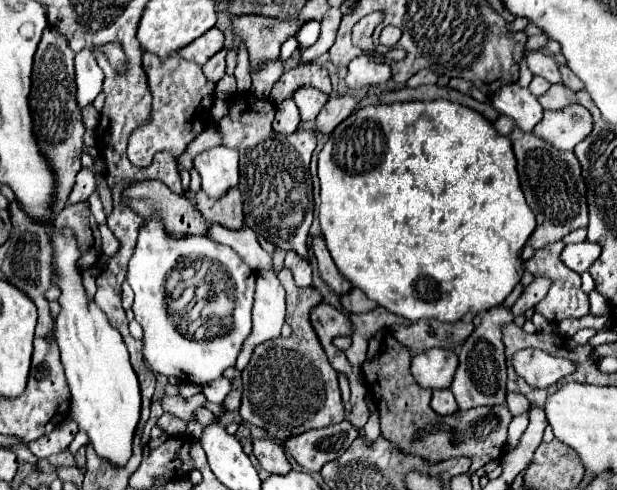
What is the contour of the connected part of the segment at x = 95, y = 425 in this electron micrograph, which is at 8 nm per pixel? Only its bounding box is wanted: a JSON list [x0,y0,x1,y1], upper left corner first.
[50,230,140,468]

